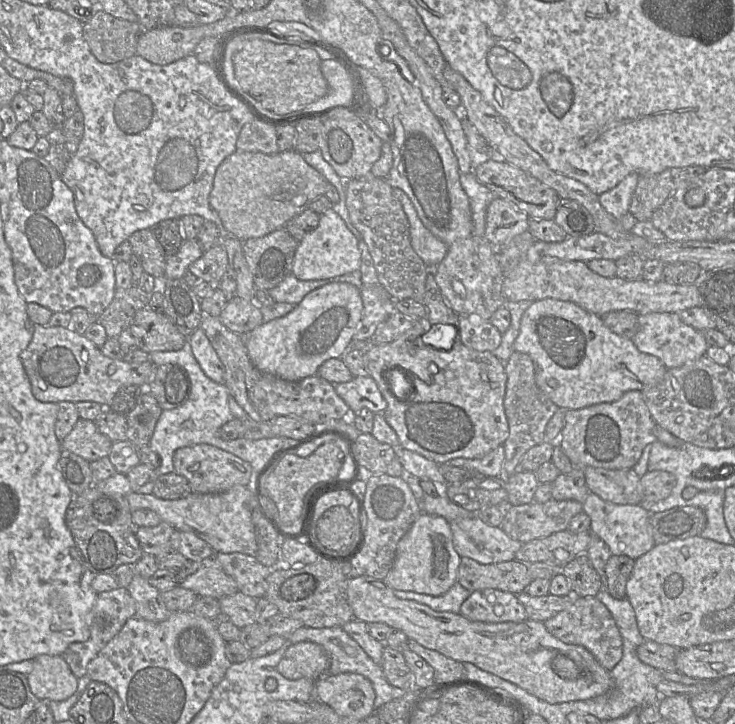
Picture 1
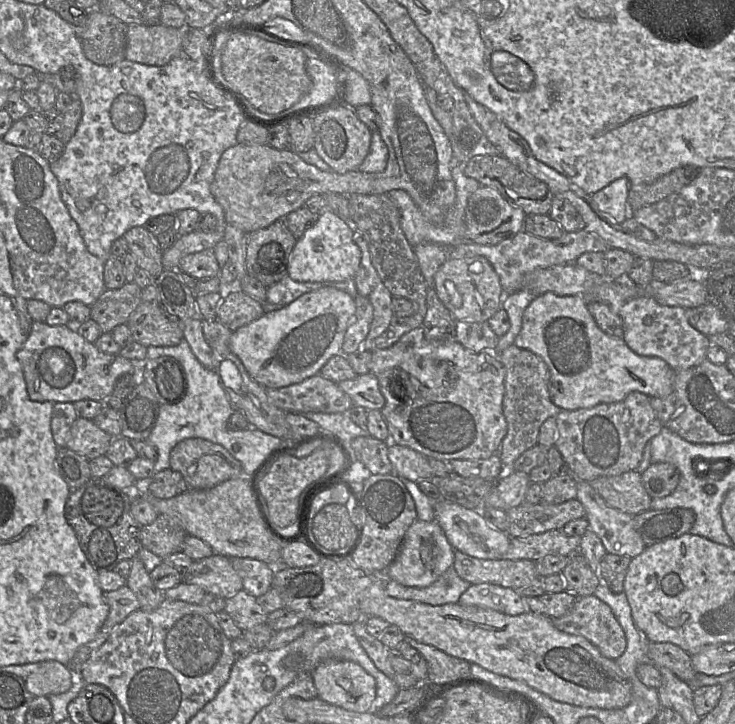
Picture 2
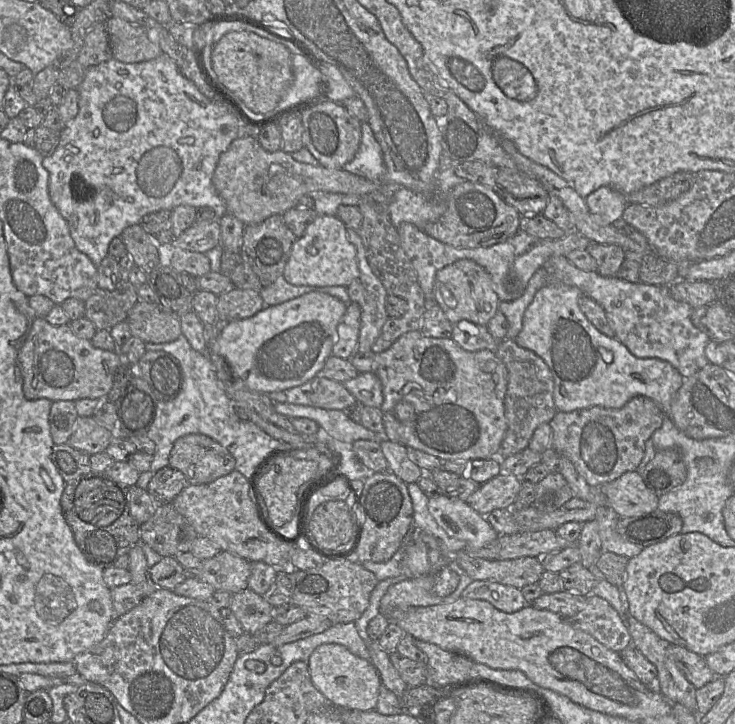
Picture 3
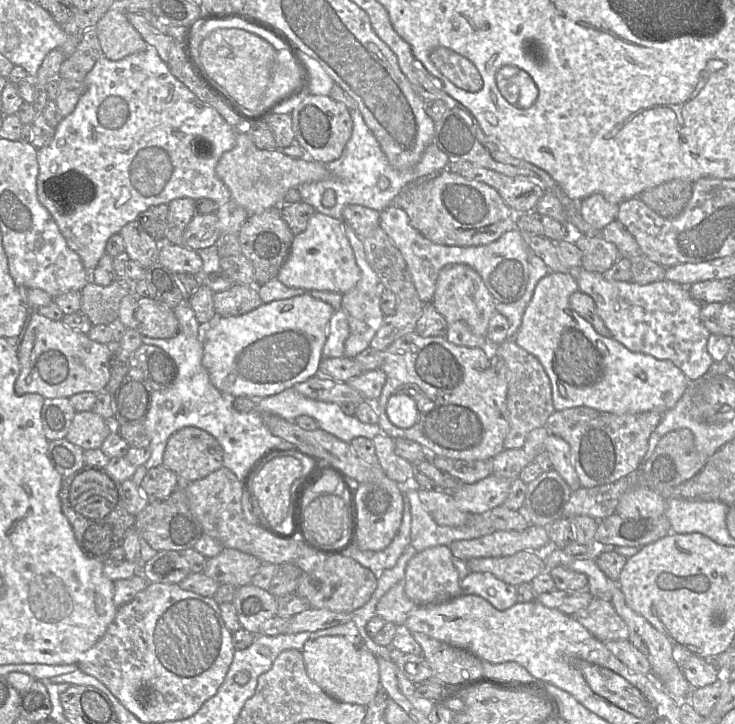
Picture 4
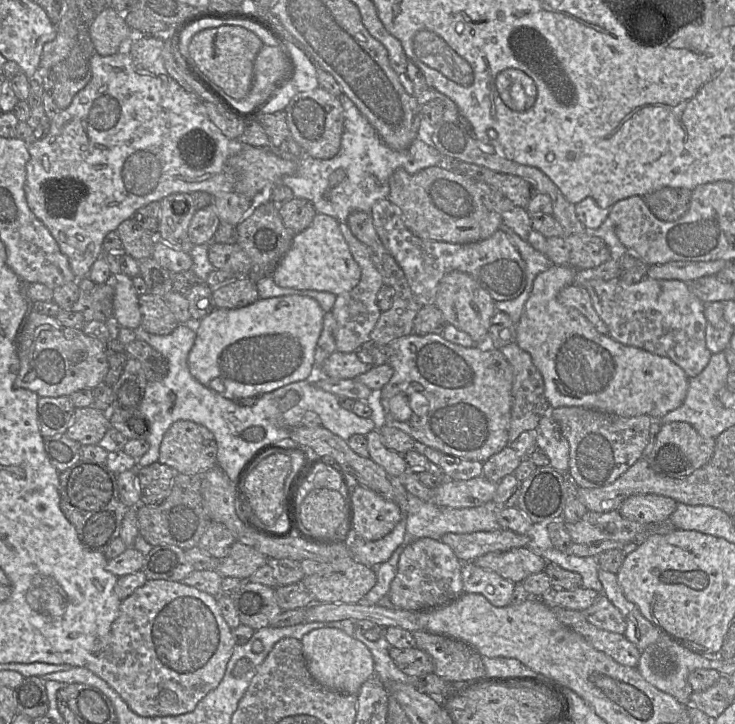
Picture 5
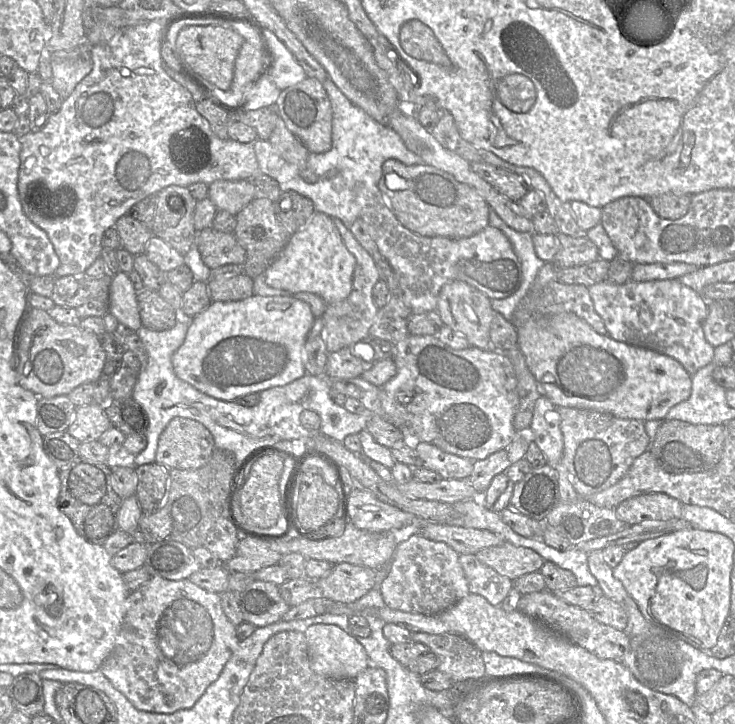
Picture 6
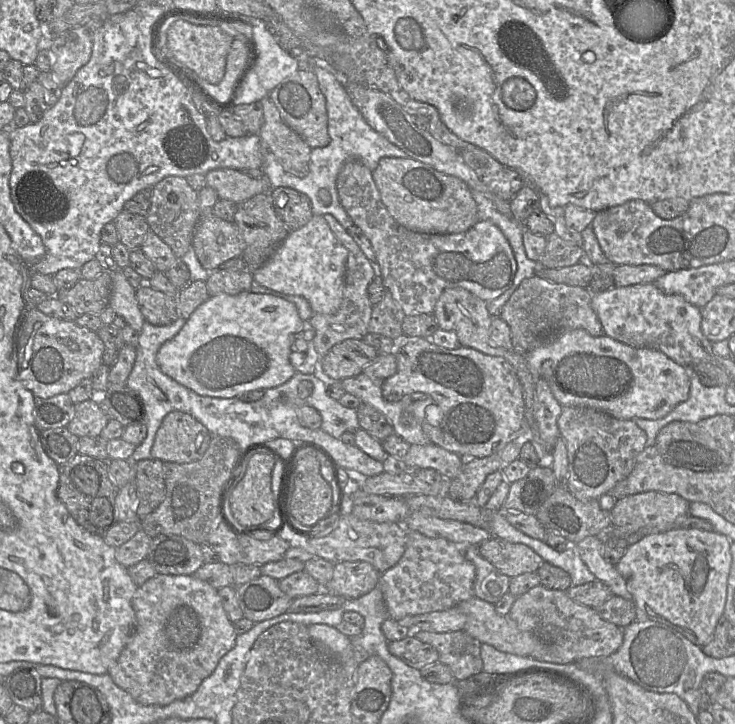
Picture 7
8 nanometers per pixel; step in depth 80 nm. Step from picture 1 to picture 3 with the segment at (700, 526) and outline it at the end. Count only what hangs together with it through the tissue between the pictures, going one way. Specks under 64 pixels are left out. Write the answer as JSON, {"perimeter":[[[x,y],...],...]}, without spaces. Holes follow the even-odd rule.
{"perimeter":[[[657,509],[640,516],[620,517],[616,531],[624,541],[645,548],[681,533],[682,525],[679,515]]]}

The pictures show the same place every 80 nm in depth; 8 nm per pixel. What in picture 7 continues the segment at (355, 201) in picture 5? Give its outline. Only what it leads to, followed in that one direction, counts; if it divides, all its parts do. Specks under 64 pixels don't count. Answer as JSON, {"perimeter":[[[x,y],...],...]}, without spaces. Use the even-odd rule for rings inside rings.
{"perimeter":[[[315,66],[313,72],[326,100],[329,145],[311,149],[309,173],[306,177],[300,178],[285,172],[276,157],[262,143],[261,169],[269,180],[270,189],[290,187],[307,195],[311,202],[313,215],[331,214],[347,230],[353,225],[353,221],[340,203],[336,185],[337,175],[344,163],[357,159],[373,171],[383,157],[406,158],[408,156],[365,121],[336,74],[320,66]]]}

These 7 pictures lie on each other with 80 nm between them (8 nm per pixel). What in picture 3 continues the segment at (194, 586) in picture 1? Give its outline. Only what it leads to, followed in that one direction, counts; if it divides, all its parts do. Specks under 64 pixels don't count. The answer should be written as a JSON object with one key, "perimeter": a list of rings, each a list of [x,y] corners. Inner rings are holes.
{"perimeter":[[[221,551],[214,557],[202,561],[201,570],[199,571],[198,575],[189,575],[189,576],[198,577],[200,580],[210,584],[215,591],[227,591],[231,594],[235,594],[238,593],[239,591],[248,588],[250,574],[251,574],[251,562],[231,552]]]}

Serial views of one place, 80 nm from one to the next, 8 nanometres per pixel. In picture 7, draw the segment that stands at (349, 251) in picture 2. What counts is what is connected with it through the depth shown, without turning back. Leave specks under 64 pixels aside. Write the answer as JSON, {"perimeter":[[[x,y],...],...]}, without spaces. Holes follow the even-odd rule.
{"perimeter":[[[313,215],[311,220],[298,230],[291,231],[272,257],[252,273],[253,280],[268,289],[287,295],[305,298],[313,314],[334,314],[340,307],[346,274],[348,252],[337,239],[323,215]]]}

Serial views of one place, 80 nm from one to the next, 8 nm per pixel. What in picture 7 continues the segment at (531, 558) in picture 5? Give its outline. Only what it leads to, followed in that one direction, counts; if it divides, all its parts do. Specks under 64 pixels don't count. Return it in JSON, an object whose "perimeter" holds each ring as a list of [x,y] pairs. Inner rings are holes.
{"perimeter":[[[491,536],[478,545],[478,548],[484,559],[510,578],[537,572],[544,562],[542,557],[527,545],[508,542],[496,536]]]}

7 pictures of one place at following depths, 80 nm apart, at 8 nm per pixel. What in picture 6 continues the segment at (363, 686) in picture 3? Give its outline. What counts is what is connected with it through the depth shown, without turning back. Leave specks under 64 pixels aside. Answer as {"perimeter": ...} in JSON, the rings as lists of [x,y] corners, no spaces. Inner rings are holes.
{"perimeter":[[[311,625],[304,634],[307,641],[310,666],[319,675],[332,679],[354,679],[371,664],[364,647],[356,637],[337,625]]]}

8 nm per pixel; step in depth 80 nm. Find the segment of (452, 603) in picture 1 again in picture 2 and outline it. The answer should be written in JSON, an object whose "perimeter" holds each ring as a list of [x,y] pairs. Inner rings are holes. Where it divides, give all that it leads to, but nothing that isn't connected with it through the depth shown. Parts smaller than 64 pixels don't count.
{"perimeter":[[[452,566],[430,586],[424,588],[408,587],[394,580],[388,580],[385,589],[386,593],[393,598],[440,606],[459,602],[460,596],[470,585],[469,582],[458,576]]]}

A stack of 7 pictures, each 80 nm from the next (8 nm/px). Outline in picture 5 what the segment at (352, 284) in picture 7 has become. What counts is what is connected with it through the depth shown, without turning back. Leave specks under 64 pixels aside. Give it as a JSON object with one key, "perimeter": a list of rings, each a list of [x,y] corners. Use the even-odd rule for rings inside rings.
{"perimeter":[[[347,221],[339,222],[339,227],[353,258],[361,269],[359,283],[351,291],[338,295],[331,310],[336,320],[336,326],[334,328],[336,351],[350,353],[362,350],[362,345],[371,339],[370,334],[382,313],[377,304],[377,294],[384,283],[381,274],[371,261],[368,247],[353,235]]]}

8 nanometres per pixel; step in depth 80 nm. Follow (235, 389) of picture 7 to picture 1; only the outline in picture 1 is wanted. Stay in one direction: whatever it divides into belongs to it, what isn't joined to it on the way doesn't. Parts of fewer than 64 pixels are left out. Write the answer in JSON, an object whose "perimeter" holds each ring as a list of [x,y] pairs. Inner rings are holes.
{"perimeter":[[[336,282],[311,291],[285,316],[263,322],[241,336],[250,361],[259,371],[286,381],[298,381],[316,375],[325,361],[343,357],[354,342],[362,314],[360,289]]]}

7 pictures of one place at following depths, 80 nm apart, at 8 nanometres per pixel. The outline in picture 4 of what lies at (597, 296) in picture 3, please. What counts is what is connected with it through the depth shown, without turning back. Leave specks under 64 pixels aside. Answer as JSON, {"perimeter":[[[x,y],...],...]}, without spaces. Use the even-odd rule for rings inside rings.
{"perimeter":[[[521,231],[521,234],[531,252],[539,256],[551,272],[572,275],[579,290],[592,297],[597,314],[616,341],[630,351],[670,360],[689,381],[699,380],[707,373],[713,364],[707,351],[710,332],[700,320],[702,306],[691,298],[686,286],[666,279],[645,285],[607,280],[601,273],[587,271],[581,266],[566,267],[558,256],[557,242],[527,231]]]}

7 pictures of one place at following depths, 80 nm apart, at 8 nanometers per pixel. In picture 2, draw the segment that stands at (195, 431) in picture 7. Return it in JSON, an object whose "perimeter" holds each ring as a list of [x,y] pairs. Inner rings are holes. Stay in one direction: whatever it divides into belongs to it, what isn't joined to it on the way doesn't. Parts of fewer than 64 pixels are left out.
{"perimeter":[[[187,438],[177,443],[170,452],[170,469],[182,474],[189,489],[207,489],[223,481],[245,476],[240,461],[227,449],[202,438]]]}

